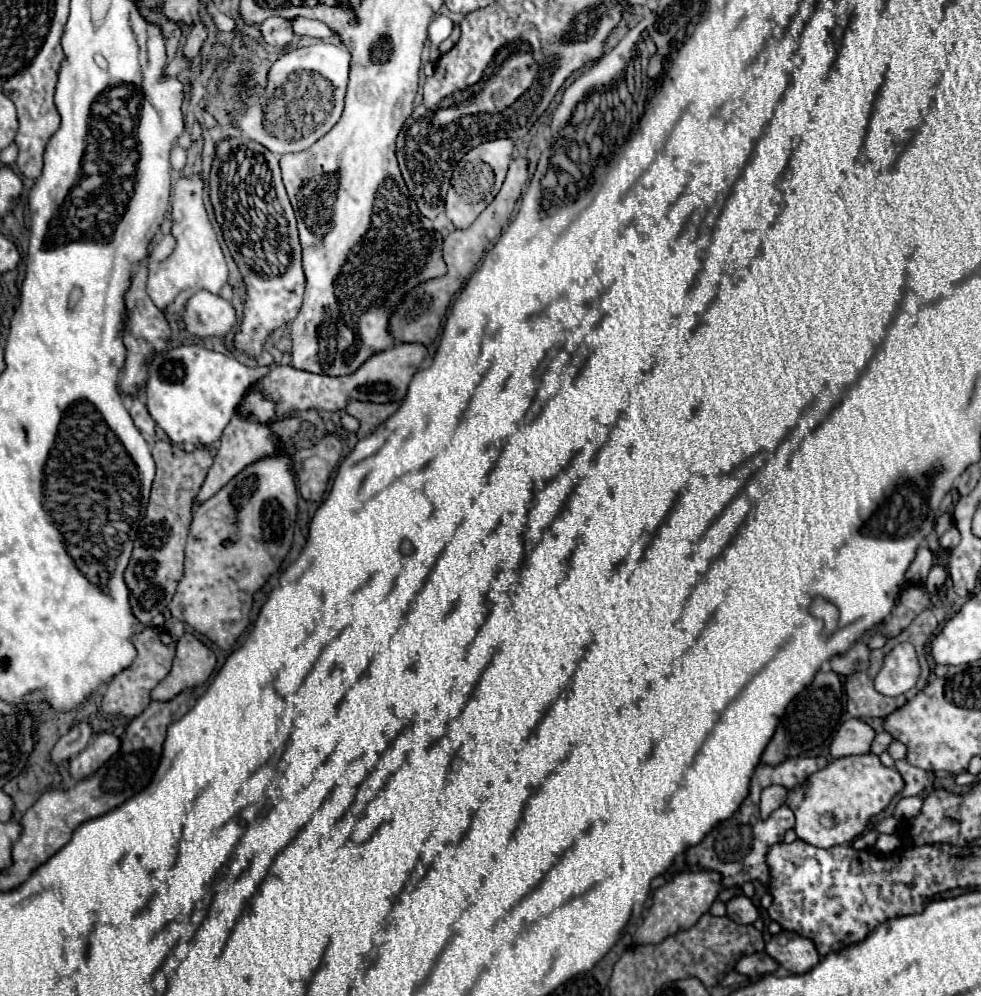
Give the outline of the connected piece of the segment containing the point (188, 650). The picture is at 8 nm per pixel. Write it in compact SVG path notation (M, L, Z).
M183 634L177 642L177 654L171 672L151 692L153 700L171 700L185 688L203 684L215 668L215 654L193 634Z

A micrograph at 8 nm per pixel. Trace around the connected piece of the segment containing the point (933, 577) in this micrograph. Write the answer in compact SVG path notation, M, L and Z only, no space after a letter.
M933 566L931 572L929 572L929 576L927 576L927 582L925 582L925 592L935 592L935 590L939 590L939 588L945 584L945 580L947 580L945 568Z

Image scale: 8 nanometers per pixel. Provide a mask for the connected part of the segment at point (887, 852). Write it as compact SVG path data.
M879 834L879 840L875 844L881 856L891 856L899 846L901 846L901 838L895 834Z

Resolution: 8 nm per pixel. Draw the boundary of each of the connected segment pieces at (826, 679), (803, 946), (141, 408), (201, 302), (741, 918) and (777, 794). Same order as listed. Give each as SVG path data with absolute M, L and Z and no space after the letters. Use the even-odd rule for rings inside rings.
M817 672L815 680L787 706L783 718L779 720L773 740L769 742L761 756L761 762L767 766L777 766L787 758L803 756L815 748L823 750L821 756L829 756L827 750L839 728L841 712L843 712L843 688L839 676L835 672Z
M781 932L779 936L773 936L765 952L793 974L803 974L805 970L811 970L819 962L815 944L809 938L803 938L795 932L791 938L785 932Z
M133 400L131 408L129 408L129 414L131 414L131 418L133 418L135 426L137 426L145 436L155 436L155 426L157 426L157 424L155 424L155 422L153 422L153 418L149 416L147 406L145 406L143 402Z
M201 290L189 298L183 320L187 324L187 330L195 336L223 338L235 326L237 314L231 302Z
M737 896L727 902L727 916L737 924L753 924L759 918L759 910L747 896Z
M877 754L845 756L833 760L831 764L827 764L827 768L811 774L801 786L803 794L799 794L797 788L787 792L783 786L767 786L761 792L761 818L767 818L773 810L787 804L795 812L797 818L795 832L803 842L813 844L817 848L851 844L857 836L863 834L869 820L889 806L891 798L899 794L903 786L905 782L901 774L895 768L883 766ZM823 814L831 814L833 818L831 828L825 828L821 824Z

